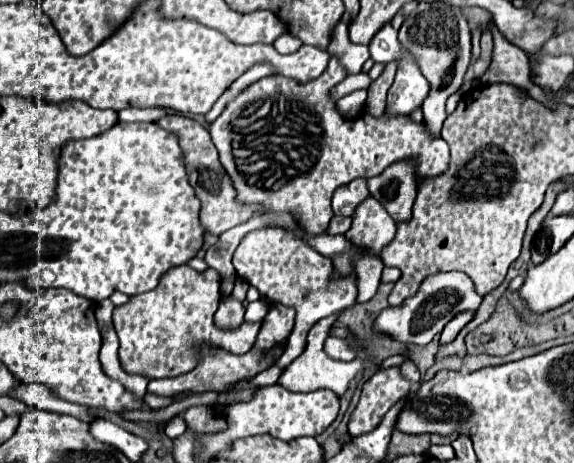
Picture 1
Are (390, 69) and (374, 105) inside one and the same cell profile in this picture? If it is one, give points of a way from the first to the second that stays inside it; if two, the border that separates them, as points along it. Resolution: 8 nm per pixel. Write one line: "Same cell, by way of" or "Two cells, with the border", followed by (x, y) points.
Same cell, by way of (376, 87)

